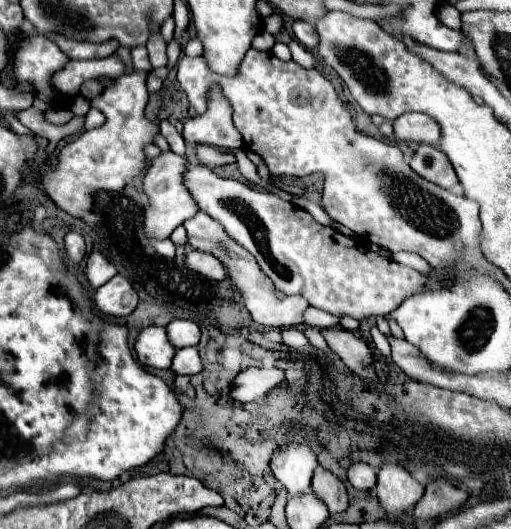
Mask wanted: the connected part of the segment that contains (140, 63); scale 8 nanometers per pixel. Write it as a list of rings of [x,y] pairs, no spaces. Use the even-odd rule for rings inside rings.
[[[144,45],[132,49],[132,61],[134,61],[134,69],[142,69],[142,71],[150,71],[152,69],[152,65],[148,61],[148,51],[146,51]]]

